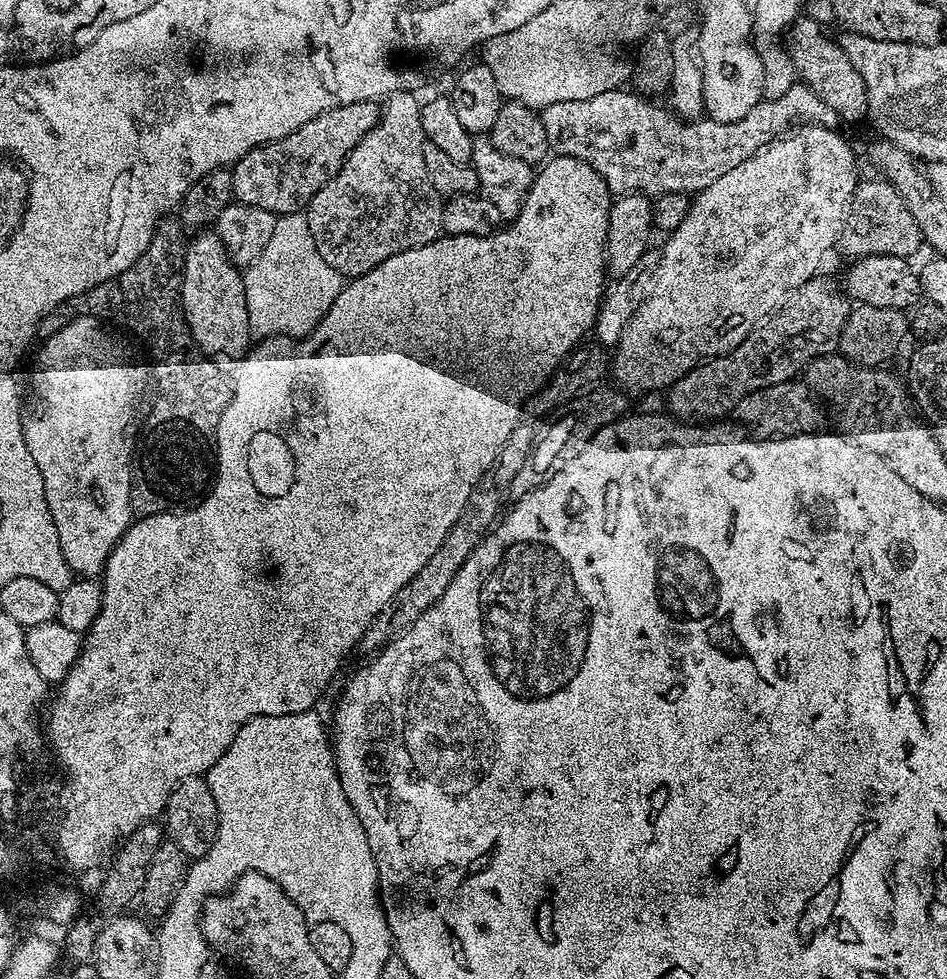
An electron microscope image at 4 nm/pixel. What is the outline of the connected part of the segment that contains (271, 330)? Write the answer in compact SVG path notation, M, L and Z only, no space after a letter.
M303 211L291 212L288 216L277 219L274 234L270 234L266 250L262 250L260 259L255 264L248 265L243 278L248 321L252 327L253 337L256 338L299 338L308 335L328 313L334 298L338 298L341 288L346 283L340 271L330 266L330 262L326 262L322 254L318 254L316 243L310 234L308 217Z

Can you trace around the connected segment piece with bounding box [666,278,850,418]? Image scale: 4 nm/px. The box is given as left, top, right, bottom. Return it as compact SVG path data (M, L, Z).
M813 278L794 292L731 352L717 355L689 370L667 389L668 404L680 418L696 418L699 412L712 408L723 394L729 402L745 396L755 388L791 381L805 367L806 358L828 354L837 347L841 326L850 311L850 304L821 278Z

